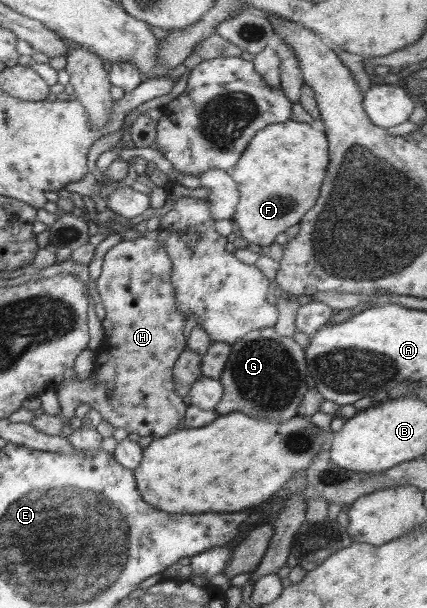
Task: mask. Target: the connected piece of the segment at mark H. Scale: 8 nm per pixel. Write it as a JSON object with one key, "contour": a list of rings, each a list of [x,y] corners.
{"contour":[[[126,236],[126,238],[120,241],[117,246],[113,246],[113,248],[105,254],[102,272],[99,279],[97,279],[97,290],[101,296],[106,312],[106,316],[102,320],[104,339],[96,350],[94,350],[95,364],[91,372],[91,376],[94,376],[97,382],[94,383],[88,378],[85,382],[73,380],[73,382],[69,383],[56,382],[53,385],[53,389],[55,390],[55,394],[57,395],[62,410],[62,416],[65,419],[72,418],[73,412],[77,406],[81,404],[90,404],[91,408],[98,410],[104,420],[109,422],[109,424],[112,424],[115,429],[123,428],[123,430],[127,430],[128,433],[134,432],[135,434],[139,434],[139,436],[152,436],[155,439],[169,435],[171,432],[175,431],[177,425],[182,422],[188,406],[185,405],[183,397],[179,396],[174,390],[173,367],[181,352],[186,348],[186,340],[184,336],[186,319],[183,318],[183,314],[177,310],[177,298],[173,296],[173,291],[175,290],[173,290],[173,284],[171,284],[171,270],[173,270],[173,264],[171,264],[170,258],[166,256],[164,247],[161,243],[156,241],[155,238],[151,237],[142,237],[132,240]]]}

